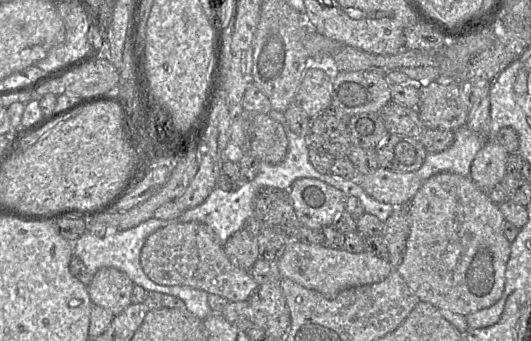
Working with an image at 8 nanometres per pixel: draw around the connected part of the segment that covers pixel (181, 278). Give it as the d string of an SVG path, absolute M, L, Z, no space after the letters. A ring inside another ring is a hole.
M173 222L158 229L146 239L141 251L141 262L147 276L156 284L189 286L225 297L230 302L247 301L259 285L249 271L231 263L217 234L210 226L202 222Z

